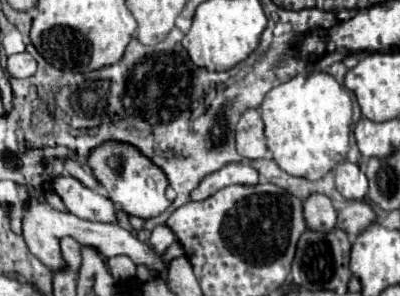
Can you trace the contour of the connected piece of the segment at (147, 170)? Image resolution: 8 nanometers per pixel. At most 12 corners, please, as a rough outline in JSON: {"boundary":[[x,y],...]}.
{"boundary":[[105,141],[87,165],[127,215],[171,201],[167,177],[135,145]]}

